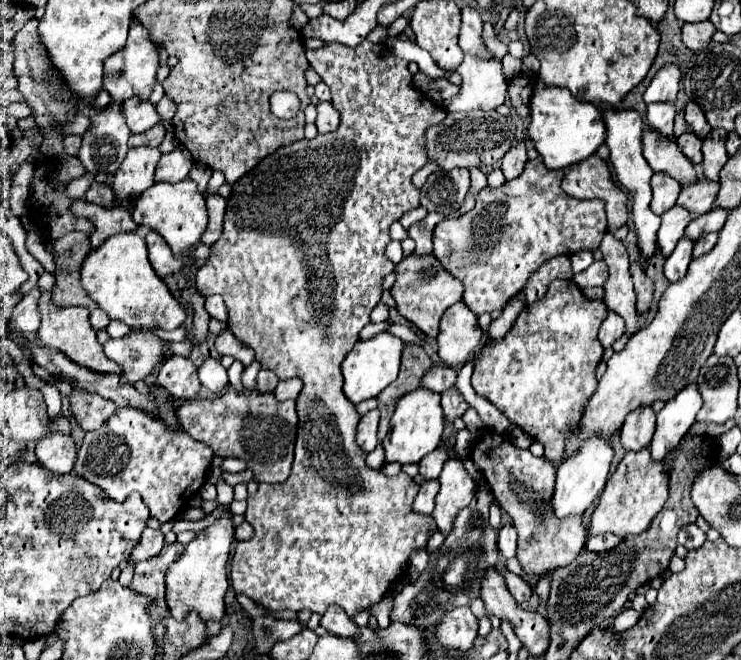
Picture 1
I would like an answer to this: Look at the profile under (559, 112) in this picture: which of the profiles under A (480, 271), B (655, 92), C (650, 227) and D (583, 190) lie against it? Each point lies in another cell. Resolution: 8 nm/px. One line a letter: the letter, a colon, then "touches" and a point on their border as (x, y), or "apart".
A: touches (549, 168)
B: apart
C: touches (605, 126)
D: touches (579, 162)

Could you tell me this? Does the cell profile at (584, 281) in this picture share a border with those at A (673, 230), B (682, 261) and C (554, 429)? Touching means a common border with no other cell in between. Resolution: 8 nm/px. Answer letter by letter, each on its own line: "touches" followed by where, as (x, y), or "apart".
A: apart
B: apart
C: touches (576, 285)

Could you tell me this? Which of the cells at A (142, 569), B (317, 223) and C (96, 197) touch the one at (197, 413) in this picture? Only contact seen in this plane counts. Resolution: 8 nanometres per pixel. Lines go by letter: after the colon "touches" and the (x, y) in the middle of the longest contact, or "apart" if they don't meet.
A: apart
B: touches (293, 450)
C: apart

